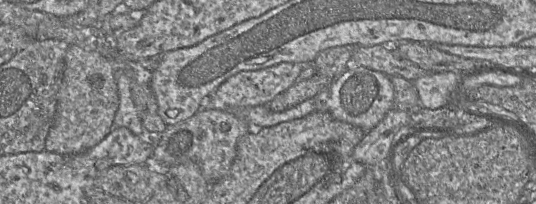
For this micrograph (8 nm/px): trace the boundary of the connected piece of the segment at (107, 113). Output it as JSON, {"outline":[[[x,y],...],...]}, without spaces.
{"outline":[[[69,45],[57,94],[57,108],[46,136],[44,150],[70,155],[92,148],[112,130],[118,106],[119,94],[113,62],[98,52]]]}

